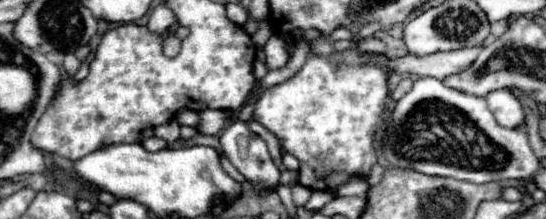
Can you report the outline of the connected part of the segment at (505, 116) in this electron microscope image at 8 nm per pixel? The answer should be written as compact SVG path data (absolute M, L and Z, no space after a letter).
M508 89L490 93L486 97L486 103L488 103L496 123L502 127L516 127L524 121L524 111L522 111L518 97Z

